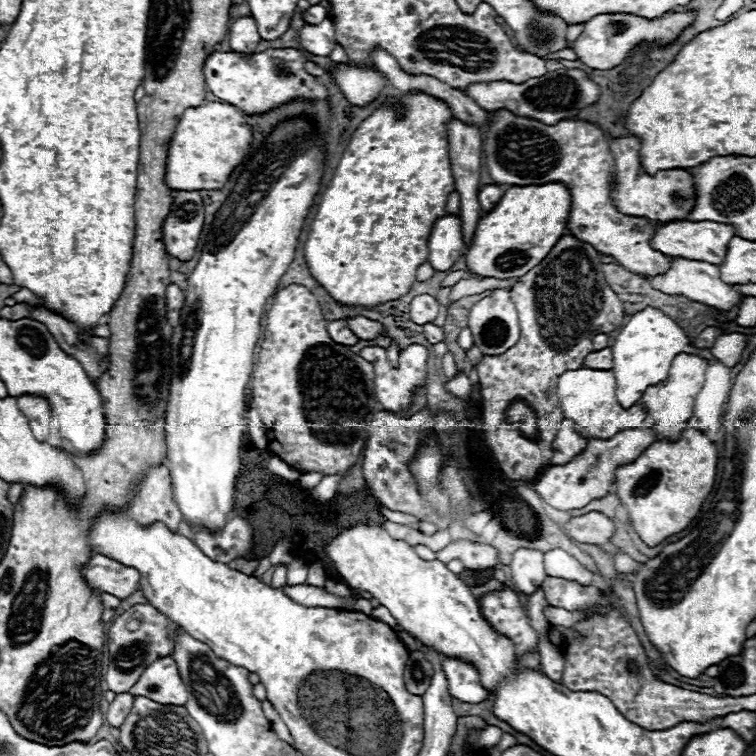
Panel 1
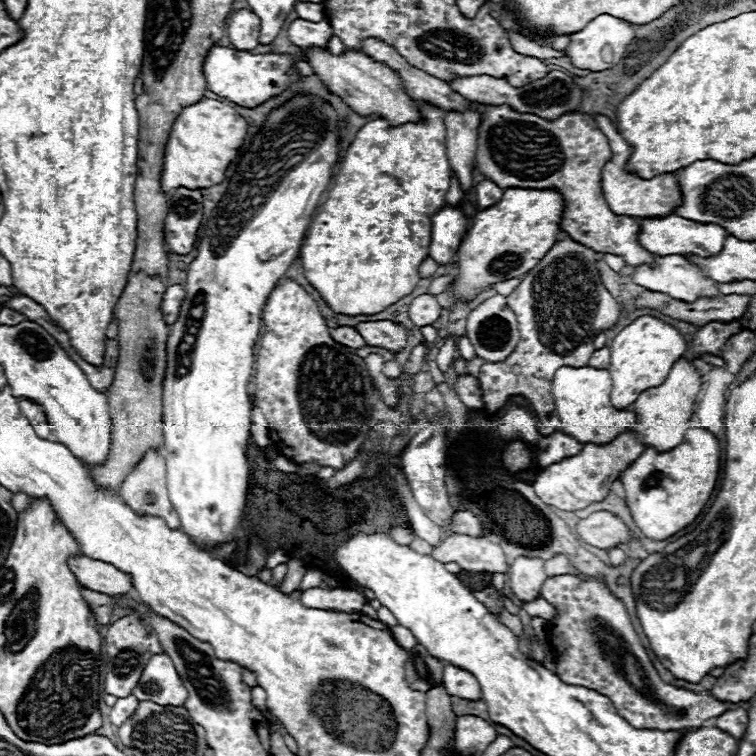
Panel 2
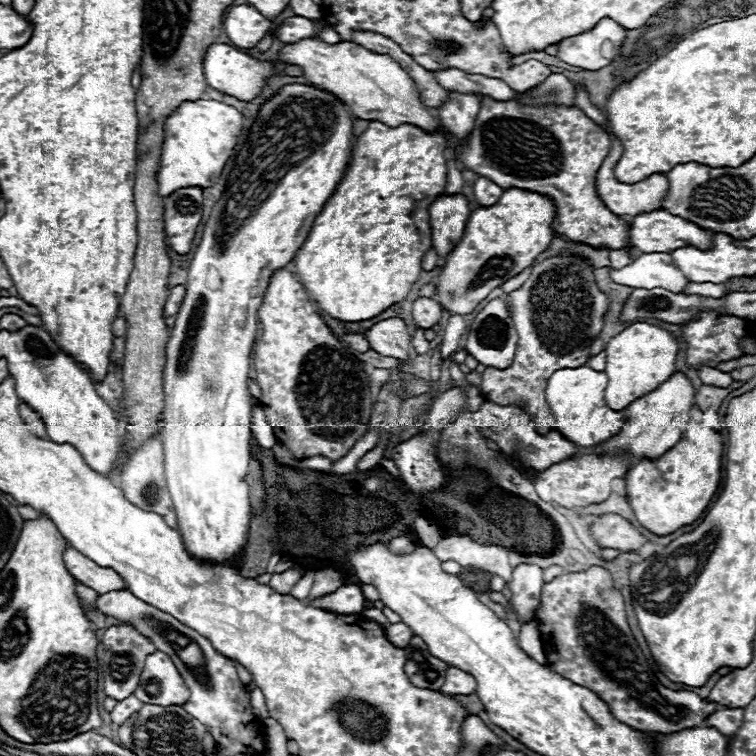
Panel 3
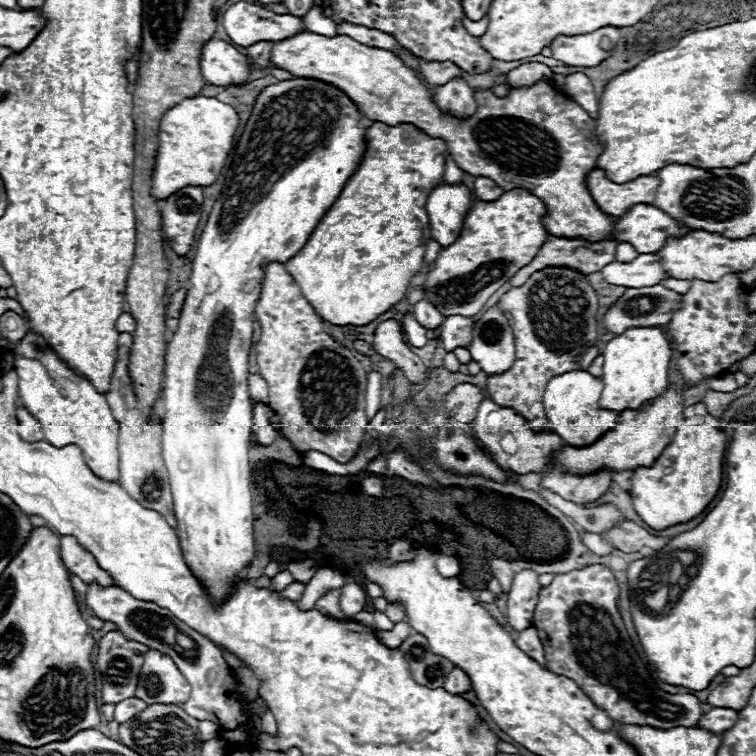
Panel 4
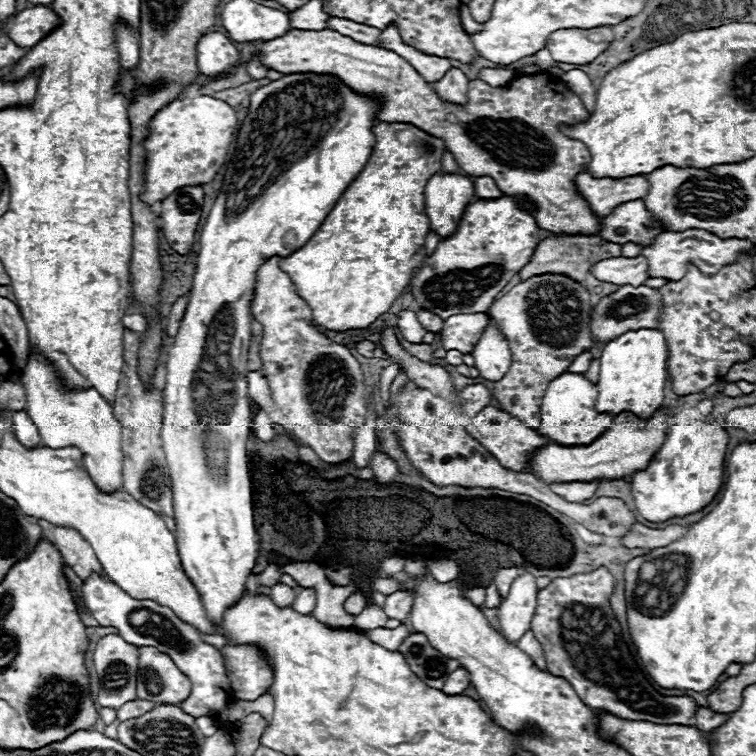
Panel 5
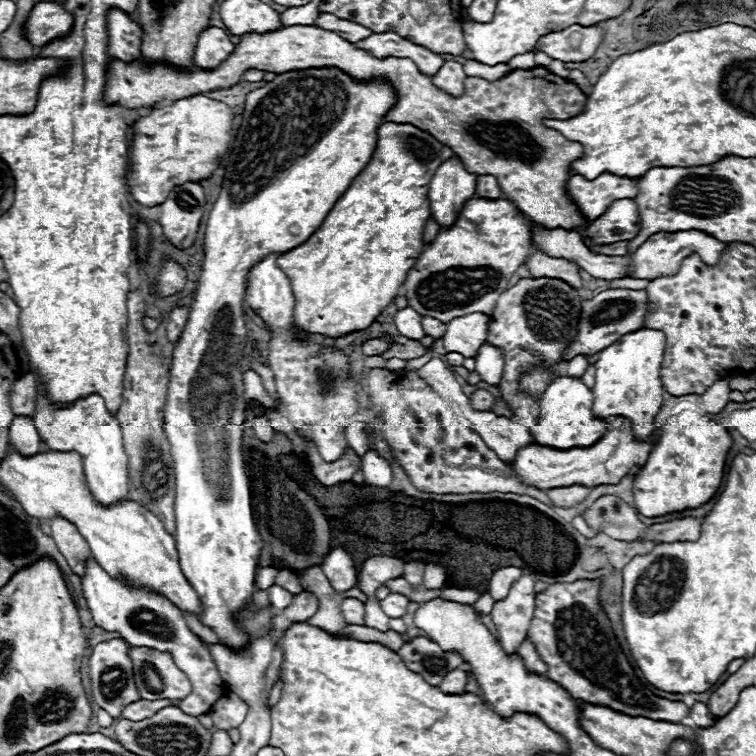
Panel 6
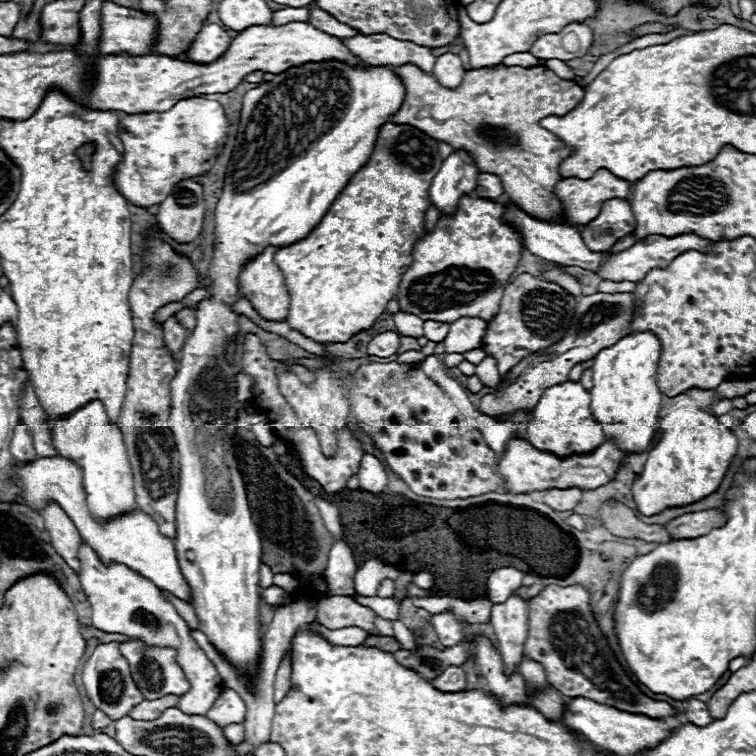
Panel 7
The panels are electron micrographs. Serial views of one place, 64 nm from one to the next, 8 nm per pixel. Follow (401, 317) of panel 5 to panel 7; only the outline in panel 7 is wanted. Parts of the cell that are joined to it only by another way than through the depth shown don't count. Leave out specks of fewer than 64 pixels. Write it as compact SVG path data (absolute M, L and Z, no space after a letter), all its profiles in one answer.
M398 312L393 315L398 334L400 336L420 338L423 336L424 321L420 320L418 316L414 316L414 318L410 318L410 316L414 316L414 314L402 314L402 312Z

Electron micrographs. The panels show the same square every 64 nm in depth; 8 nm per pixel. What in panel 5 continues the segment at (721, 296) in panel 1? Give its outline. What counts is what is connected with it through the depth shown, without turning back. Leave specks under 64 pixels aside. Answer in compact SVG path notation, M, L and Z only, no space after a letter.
M618 256L618 258L606 258L596 262L590 272L602 282L612 282L618 286L624 286L624 284L640 286L644 280L650 278L646 270L648 270L648 264L642 256L636 256L636 258Z

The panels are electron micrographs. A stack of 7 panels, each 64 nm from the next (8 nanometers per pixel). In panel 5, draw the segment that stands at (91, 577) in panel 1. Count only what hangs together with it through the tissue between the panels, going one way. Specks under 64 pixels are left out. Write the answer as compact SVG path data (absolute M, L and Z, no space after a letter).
M56 526L52 530L52 540L56 544L56 548L60 550L62 558L66 560L66 564L82 578L86 580L90 576L90 572L98 572L100 576L104 576L104 570L100 566L100 562L96 560L90 544L74 530L74 528L66 528L66 526Z

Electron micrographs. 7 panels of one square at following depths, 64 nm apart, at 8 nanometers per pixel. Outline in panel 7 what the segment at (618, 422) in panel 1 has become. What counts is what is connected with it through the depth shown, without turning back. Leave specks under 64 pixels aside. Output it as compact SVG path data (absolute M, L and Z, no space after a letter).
M570 380L564 384L550 386L546 394L542 394L542 398L538 400L532 420L526 424L526 442L558 458L594 452L604 442L604 434L602 426L590 414L588 390L584 390L580 382L570 382Z

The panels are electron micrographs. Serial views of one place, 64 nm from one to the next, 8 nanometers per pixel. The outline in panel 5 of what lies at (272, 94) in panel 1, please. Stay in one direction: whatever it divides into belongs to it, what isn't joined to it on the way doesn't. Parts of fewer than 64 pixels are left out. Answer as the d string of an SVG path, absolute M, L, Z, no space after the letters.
M218 30L206 32L196 46L196 58L198 58L198 70L204 76L218 76L228 74L232 68L240 62L240 52L230 42L228 36L224 36Z

